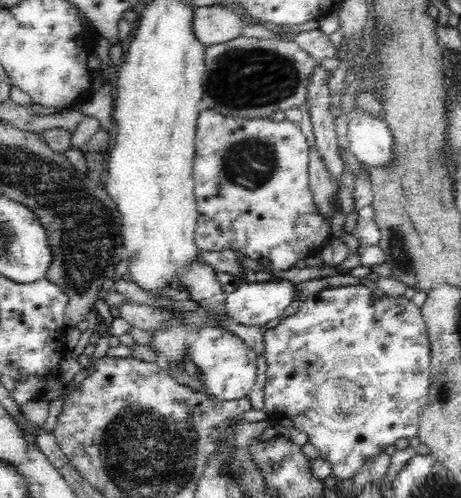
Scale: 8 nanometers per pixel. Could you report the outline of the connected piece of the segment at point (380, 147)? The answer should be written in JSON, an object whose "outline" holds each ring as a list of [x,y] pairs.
{"outline":[[[368,112],[355,116],[348,124],[348,149],[366,169],[383,170],[395,160],[394,137],[383,119]]]}

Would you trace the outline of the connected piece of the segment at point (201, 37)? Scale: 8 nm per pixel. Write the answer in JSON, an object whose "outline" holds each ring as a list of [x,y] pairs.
{"outline":[[[216,5],[196,8],[192,28],[196,38],[205,48],[228,42],[236,38],[242,30],[241,20],[233,11]]]}

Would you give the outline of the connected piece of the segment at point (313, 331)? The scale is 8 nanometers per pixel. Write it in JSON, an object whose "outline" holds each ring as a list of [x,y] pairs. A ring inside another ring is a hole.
{"outline":[[[364,282],[359,284],[340,284],[337,288],[324,288],[321,292],[312,292],[300,304],[296,314],[288,316],[265,328],[265,357],[268,363],[267,379],[264,386],[264,410],[276,420],[289,418],[294,427],[306,434],[308,443],[319,450],[319,456],[327,460],[332,467],[332,476],[339,481],[352,478],[364,466],[365,461],[376,456],[398,439],[416,437],[420,427],[420,416],[429,401],[429,372],[431,368],[431,341],[423,320],[421,308],[418,308],[405,296],[375,296]]]}

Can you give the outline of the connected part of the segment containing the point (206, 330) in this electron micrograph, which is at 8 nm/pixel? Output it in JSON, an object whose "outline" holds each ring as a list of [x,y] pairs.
{"outline":[[[202,327],[197,340],[192,343],[192,361],[200,369],[199,379],[211,394],[223,401],[248,397],[257,374],[258,354],[244,340],[221,327]]]}

